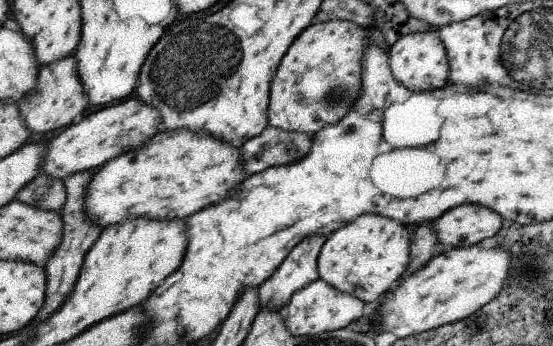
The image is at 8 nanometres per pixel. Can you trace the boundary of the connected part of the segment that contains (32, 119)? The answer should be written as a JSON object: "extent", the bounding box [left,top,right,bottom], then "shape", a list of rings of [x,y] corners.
{"extent":[17,56,89,134],"shape":[[[67,56],[65,60],[57,60],[53,64],[39,68],[39,84],[37,88],[25,96],[21,102],[17,102],[19,112],[31,130],[31,134],[49,134],[63,126],[69,126],[71,122],[81,118],[81,112],[87,110],[89,98],[83,88],[83,82],[77,72],[77,60],[75,56]]]}

